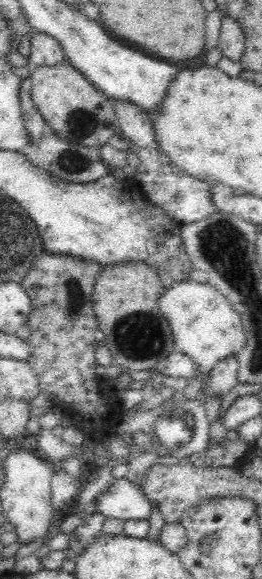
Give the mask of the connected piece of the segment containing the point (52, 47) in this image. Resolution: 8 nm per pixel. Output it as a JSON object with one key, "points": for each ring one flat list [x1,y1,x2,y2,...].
{"points":[[32,31,30,33,30,44,26,50,29,50,27,65,31,72,37,67,55,66,66,60,60,42,44,32]]}

